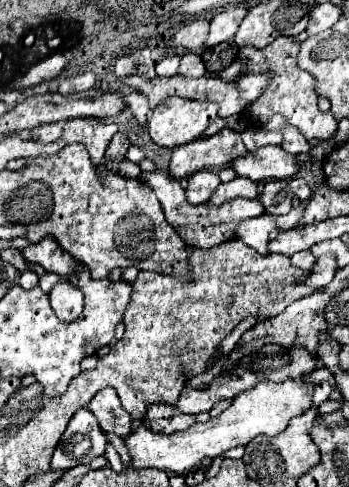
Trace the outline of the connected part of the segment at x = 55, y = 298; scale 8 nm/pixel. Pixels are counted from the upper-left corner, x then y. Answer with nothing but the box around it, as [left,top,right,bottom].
[48,282,82,322]

